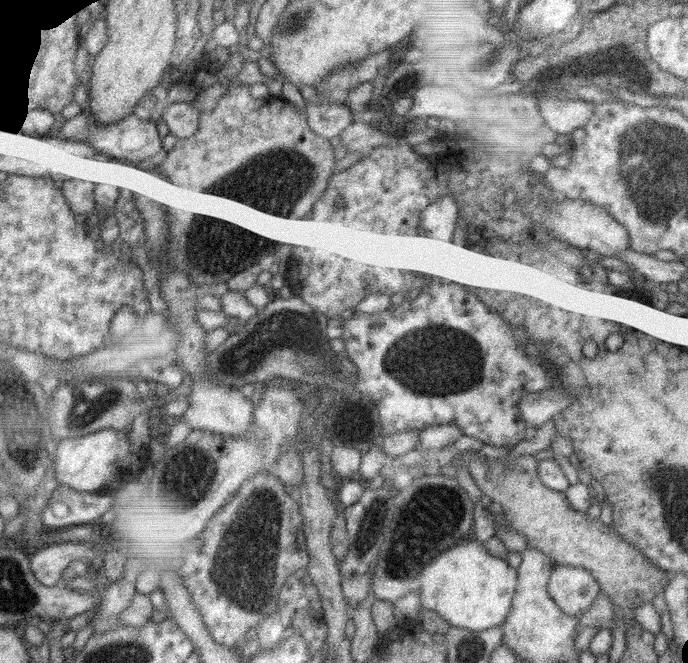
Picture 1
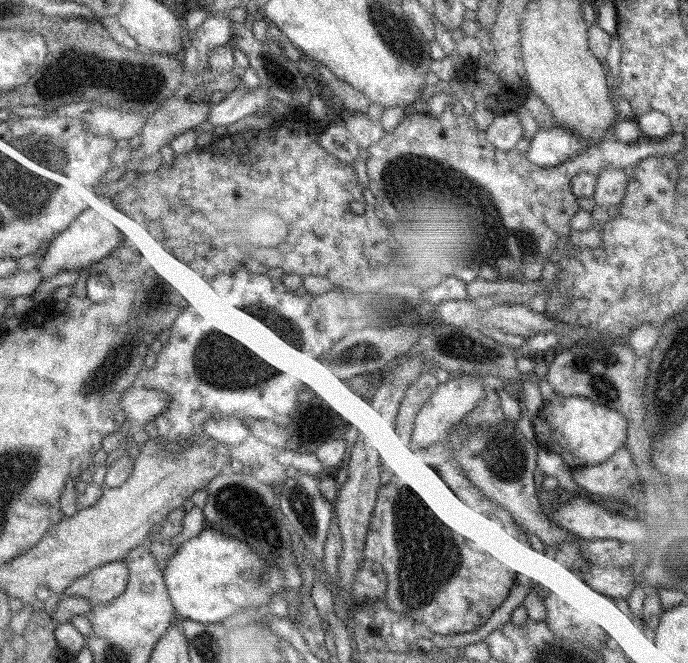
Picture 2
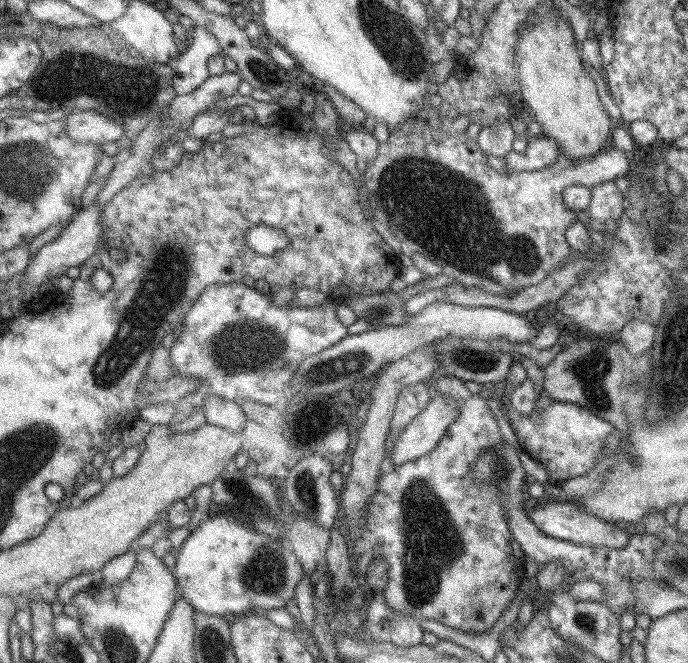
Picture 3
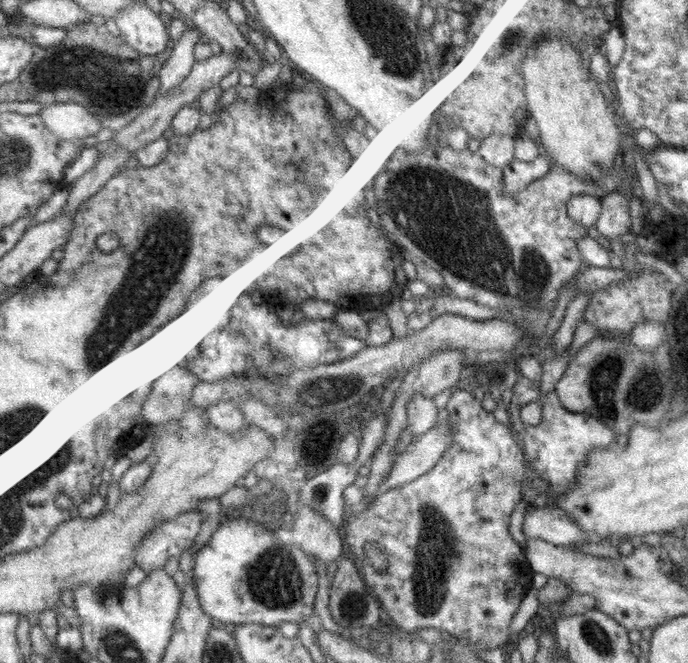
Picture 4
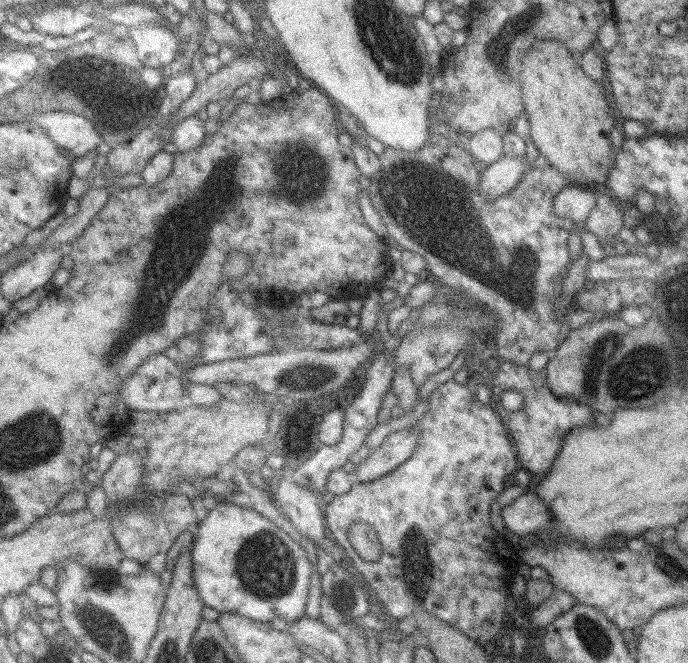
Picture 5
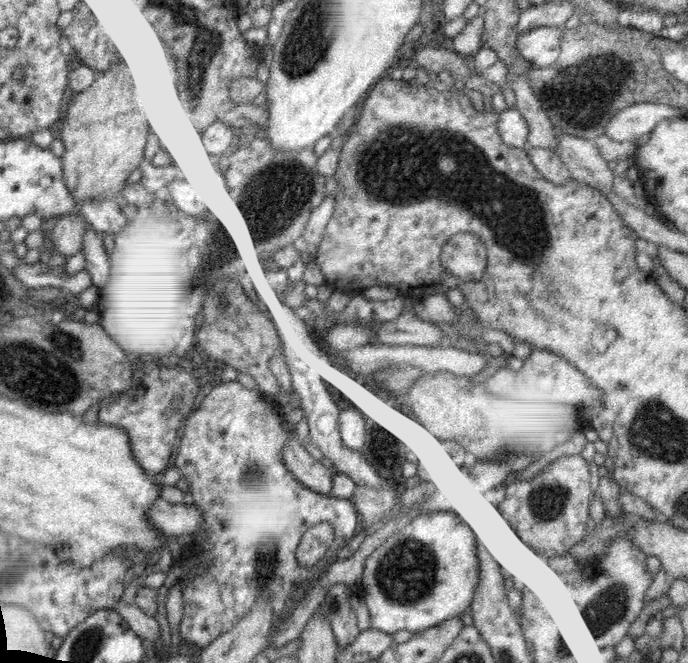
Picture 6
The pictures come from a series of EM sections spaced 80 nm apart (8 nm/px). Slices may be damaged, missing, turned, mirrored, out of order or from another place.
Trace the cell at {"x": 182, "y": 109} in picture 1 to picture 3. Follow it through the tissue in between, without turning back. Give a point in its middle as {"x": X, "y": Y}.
{"x": 496, "y": 140}

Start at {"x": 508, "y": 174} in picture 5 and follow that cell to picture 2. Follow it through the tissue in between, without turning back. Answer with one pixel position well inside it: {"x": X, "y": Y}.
{"x": 548, "y": 148}

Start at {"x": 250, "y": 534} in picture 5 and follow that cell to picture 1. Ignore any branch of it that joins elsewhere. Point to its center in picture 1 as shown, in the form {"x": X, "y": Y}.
{"x": 471, "y": 588}

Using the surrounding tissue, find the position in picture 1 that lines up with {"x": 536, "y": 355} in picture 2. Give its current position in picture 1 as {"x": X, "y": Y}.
{"x": 152, "y": 378}

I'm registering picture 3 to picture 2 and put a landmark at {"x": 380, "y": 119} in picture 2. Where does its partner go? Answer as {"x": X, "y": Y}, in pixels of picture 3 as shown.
{"x": 377, "y": 122}

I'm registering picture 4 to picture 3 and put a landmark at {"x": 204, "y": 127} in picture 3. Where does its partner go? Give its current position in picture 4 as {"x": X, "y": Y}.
{"x": 194, "y": 116}

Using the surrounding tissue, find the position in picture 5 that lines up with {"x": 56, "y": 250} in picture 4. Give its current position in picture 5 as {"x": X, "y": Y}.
{"x": 70, "y": 265}

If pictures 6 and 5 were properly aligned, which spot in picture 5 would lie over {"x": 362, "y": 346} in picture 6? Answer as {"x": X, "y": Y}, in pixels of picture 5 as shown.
{"x": 332, "y": 351}

